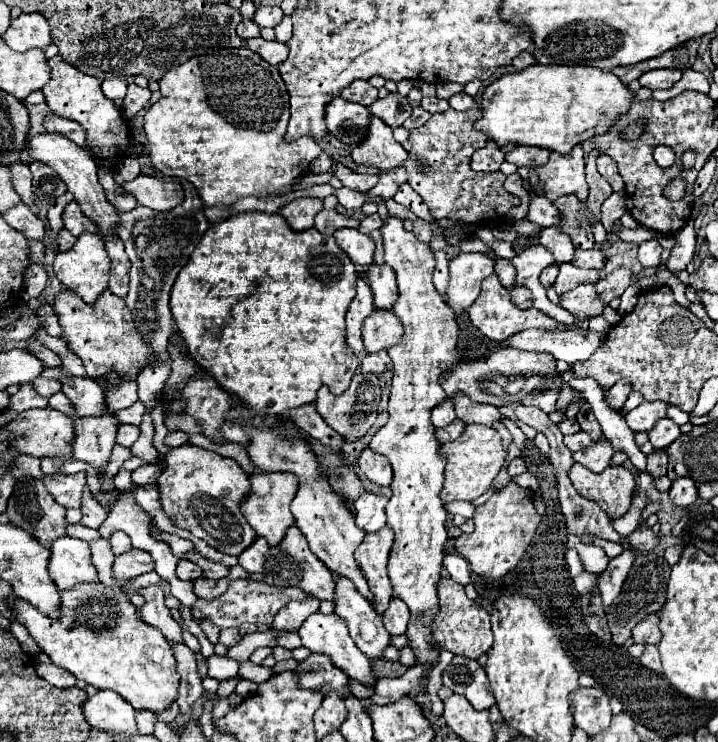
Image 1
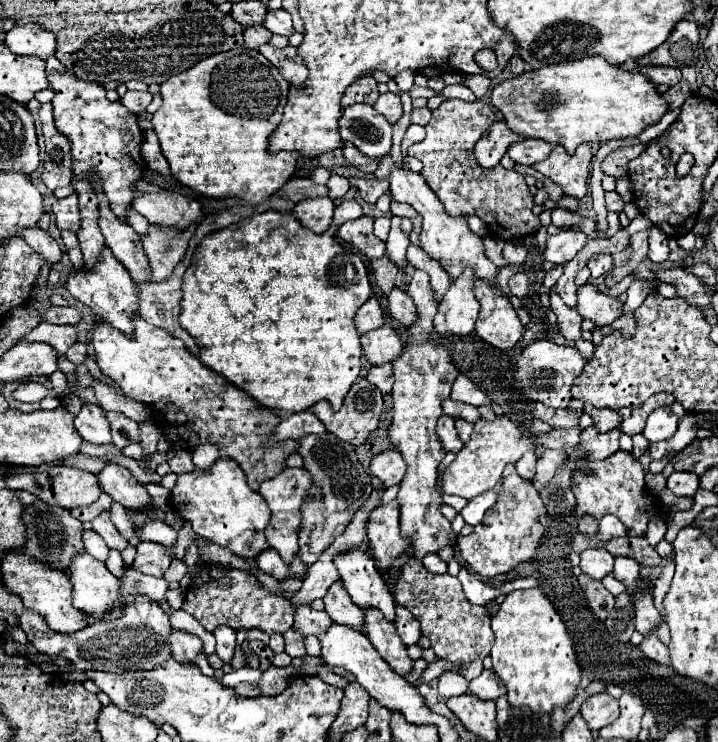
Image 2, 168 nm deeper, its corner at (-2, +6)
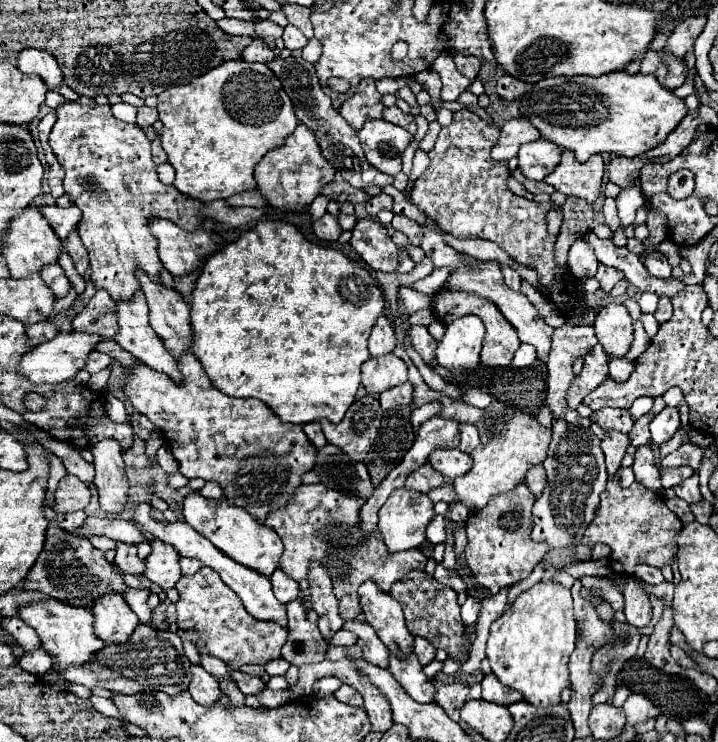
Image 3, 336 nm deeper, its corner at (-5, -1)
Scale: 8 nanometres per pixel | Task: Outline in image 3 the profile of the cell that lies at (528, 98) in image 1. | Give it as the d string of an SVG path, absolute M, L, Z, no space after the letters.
M608 72L602 76L556 76L546 78L536 84L536 102L538 114L530 112L530 100L524 96L520 100L520 114L528 118L542 134L542 138L558 144L564 150L572 150L578 162L586 162L588 156L610 152L618 156L640 156L650 148L658 146L666 140L666 136L678 126L678 122L686 116L686 104L670 90L666 90L654 76L646 74L626 74L626 72Z

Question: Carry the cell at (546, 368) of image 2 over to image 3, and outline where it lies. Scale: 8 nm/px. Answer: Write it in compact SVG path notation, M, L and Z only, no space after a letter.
M596 344L594 350L586 354L584 368L578 376L574 376L570 388L568 388L568 404L570 408L578 408L582 398L592 392L604 378L608 376L608 354L602 348L602 344Z

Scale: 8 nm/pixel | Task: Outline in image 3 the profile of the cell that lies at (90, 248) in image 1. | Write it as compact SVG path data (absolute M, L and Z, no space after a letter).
M138 290L130 300L116 300L116 320L118 320L118 332L114 336L114 340L126 350L130 352L134 358L138 358L140 362L148 364L150 368L168 374L170 378L174 378L176 382L182 378L178 368L176 368L176 360L166 352L166 348L162 348L162 340L158 340L158 334L150 328L148 322L148 304L144 300L144 294Z

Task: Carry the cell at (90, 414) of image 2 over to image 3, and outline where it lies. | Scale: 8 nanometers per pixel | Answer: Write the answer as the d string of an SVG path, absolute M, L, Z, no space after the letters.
M100 440L92 446L94 454L94 484L100 494L100 506L106 512L120 512L128 498L128 480L122 462L122 450L116 440Z

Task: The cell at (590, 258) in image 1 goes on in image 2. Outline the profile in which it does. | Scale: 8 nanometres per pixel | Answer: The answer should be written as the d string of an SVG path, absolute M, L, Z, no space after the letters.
M595 255L595 257L591 257L587 267L591 269L591 275L597 279L613 269L613 257L611 255Z

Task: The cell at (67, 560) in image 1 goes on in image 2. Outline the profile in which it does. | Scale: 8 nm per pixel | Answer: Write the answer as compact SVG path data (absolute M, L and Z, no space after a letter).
M89 553L75 555L69 577L73 583L73 605L85 615L103 619L105 613L121 603L119 579Z

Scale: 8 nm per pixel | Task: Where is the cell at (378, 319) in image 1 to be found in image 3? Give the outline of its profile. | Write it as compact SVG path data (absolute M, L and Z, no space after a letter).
M388 352L388 356L372 356L362 364L362 384L372 394L380 394L406 380L406 364L394 352Z

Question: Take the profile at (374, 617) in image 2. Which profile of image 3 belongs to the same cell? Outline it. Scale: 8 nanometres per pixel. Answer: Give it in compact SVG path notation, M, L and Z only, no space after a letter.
M390 652L390 666L388 670L396 676L396 680L402 684L402 688L418 702L434 702L434 686L432 680L426 678L426 674L422 672L422 664L418 662L418 658L414 656L414 652L410 654L392 654Z

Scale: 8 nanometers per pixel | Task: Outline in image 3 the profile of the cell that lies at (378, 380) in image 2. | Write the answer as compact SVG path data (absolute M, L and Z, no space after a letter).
M406 382L406 384L400 384L400 386L394 386L394 388L388 388L386 392L382 392L378 396L380 404L384 410L390 410L394 406L400 406L400 404L410 404L412 402L412 384Z

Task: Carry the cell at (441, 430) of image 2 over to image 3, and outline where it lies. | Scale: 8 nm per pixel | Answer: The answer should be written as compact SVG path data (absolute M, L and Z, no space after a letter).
M438 448L438 452L430 454L430 460L434 470L438 470L440 474L446 474L448 478L456 478L462 476L470 470L472 466L472 458L470 454L462 452L460 448Z

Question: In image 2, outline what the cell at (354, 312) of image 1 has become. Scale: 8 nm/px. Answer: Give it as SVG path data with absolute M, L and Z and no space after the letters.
M369 297L369 301L355 315L355 325L357 325L359 333L369 333L373 329L379 329L383 323L385 323L385 319L383 319L379 301L375 297Z

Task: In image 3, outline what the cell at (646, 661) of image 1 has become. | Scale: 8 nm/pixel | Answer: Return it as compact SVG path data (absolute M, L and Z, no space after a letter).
M664 606L662 618L658 620L658 624L654 626L654 632L650 634L650 642L646 648L644 658L654 666L660 668L664 672L676 672L680 674L682 668L678 662L674 662L674 658L670 656L670 632L672 632L674 620L672 620L672 606Z

